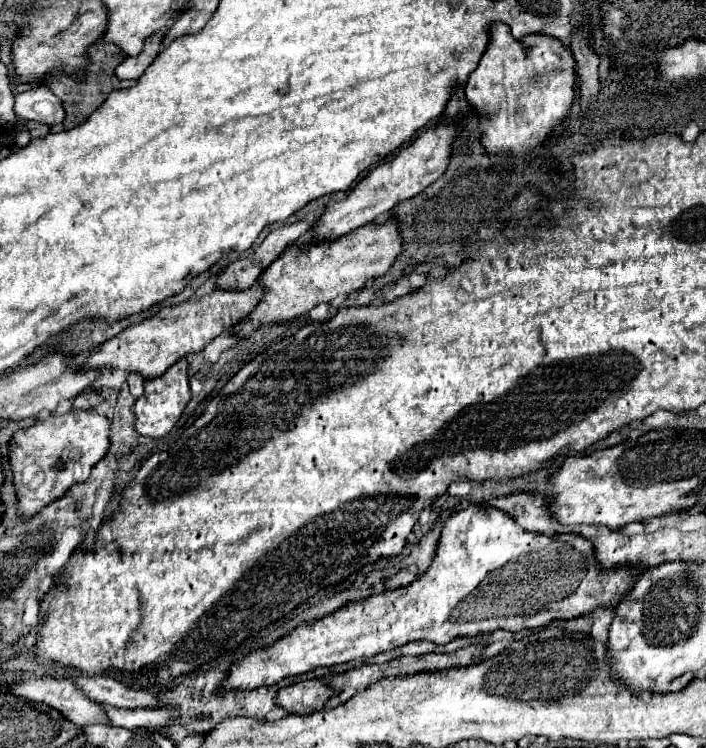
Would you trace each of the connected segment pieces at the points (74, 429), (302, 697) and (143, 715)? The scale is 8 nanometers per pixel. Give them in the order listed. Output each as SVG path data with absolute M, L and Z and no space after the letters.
M68 411L64 415L48 415L28 429L20 429L10 439L10 463L14 463L14 489L18 517L30 519L40 509L60 499L72 485L90 477L92 467L108 451L110 421L96 411Z
M302 681L288 687L282 687L276 695L276 705L286 709L286 713L296 715L310 715L314 711L320 711L324 707L324 701L328 701L332 695L332 689L318 681Z
M102 705L104 713L108 715L110 725L126 727L126 729L136 729L136 727L146 727L146 729L156 729L166 725L170 717L176 717L174 709L118 709L110 705Z

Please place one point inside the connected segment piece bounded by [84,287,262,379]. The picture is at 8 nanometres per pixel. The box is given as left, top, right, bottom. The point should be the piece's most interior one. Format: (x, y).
(149, 348)

